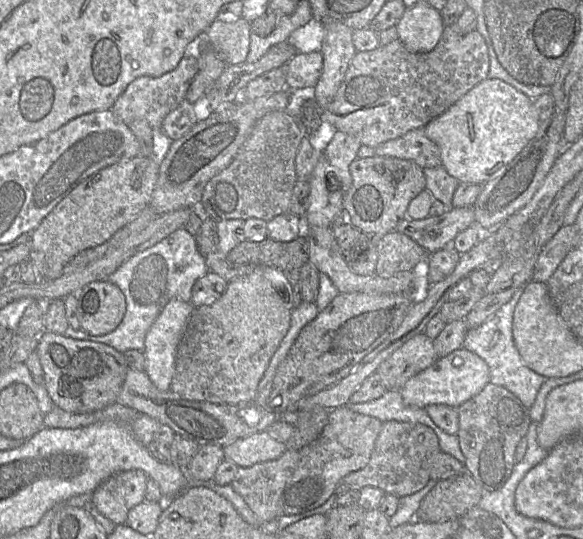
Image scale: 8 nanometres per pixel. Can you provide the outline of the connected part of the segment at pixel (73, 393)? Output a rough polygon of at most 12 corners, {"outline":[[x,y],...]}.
{"outline":[[45,330],[36,352],[55,406],[116,403],[129,369],[104,343]]}

